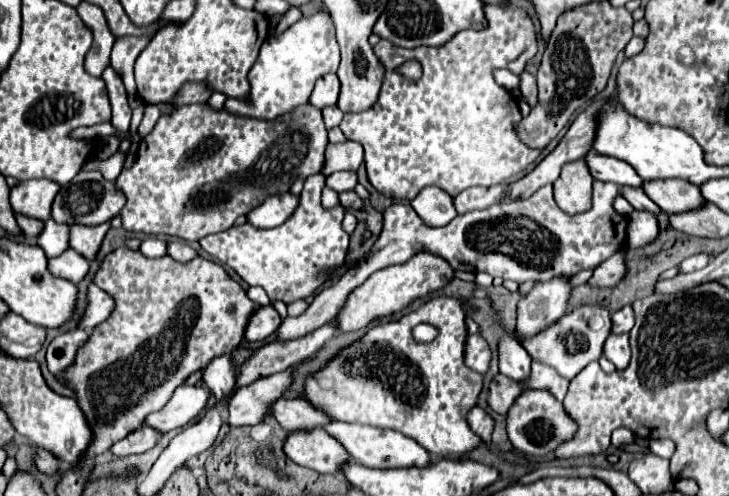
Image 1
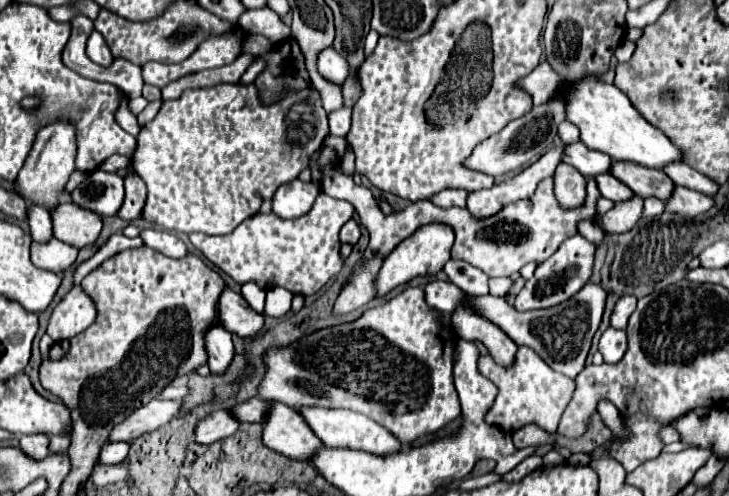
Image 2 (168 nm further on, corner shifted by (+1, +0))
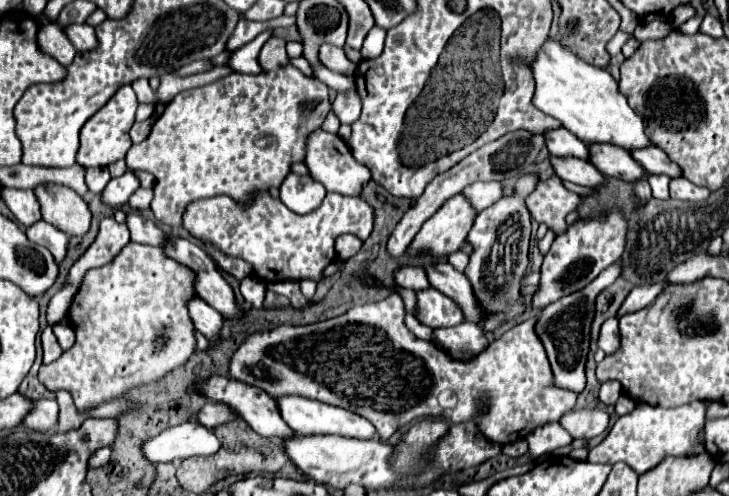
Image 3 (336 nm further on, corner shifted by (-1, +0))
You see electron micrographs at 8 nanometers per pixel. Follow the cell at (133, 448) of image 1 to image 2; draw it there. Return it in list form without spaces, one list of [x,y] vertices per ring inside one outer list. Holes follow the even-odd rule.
[[[114,442],[114,444],[104,444],[102,446],[102,452],[100,452],[100,458],[98,462],[102,464],[118,464],[126,458],[126,452],[128,452],[128,442]]]

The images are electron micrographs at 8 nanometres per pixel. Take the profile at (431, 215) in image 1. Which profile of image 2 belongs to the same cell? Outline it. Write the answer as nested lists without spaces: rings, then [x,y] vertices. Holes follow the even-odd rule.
[[[446,188],[438,194],[434,194],[430,200],[434,204],[440,204],[440,208],[452,208],[452,206],[458,206],[458,208],[466,208],[466,198],[468,198],[468,190],[464,188]]]

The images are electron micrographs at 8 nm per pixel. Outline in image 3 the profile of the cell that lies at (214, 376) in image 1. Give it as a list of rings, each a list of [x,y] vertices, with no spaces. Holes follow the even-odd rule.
[[[198,296],[188,302],[188,310],[194,320],[196,330],[202,332],[210,344],[218,344],[220,342],[220,328],[224,322],[222,316],[212,306],[208,306],[204,300],[200,300]]]

